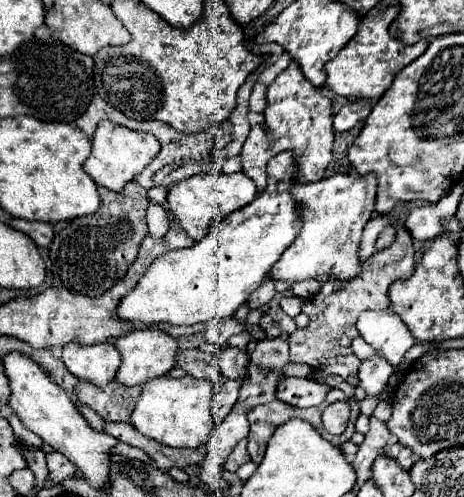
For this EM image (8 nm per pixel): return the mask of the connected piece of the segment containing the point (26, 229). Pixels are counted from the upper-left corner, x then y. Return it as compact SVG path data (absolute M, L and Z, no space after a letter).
M12 219L10 221L10 227L16 229L16 231L22 231L24 235L32 237L32 241L38 245L38 247L48 247L52 237L54 237L54 231L52 231L52 225L50 223L42 223L42 221L24 221L24 219Z

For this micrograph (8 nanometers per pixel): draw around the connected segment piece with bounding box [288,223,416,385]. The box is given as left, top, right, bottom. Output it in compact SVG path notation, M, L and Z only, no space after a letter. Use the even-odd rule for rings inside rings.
M396 223L394 227L396 227L396 241L390 247L374 253L362 265L360 275L348 281L342 281L342 279L326 281L322 283L320 293L316 293L308 301L306 305L306 313L310 317L308 327L294 331L288 339L292 363L308 363L314 369L344 377L350 385L358 385L356 375L362 361L352 351L352 341L358 337L356 319L362 311L368 311L368 309L372 311L390 309L390 301L386 297L390 283L394 283L396 279L408 279L414 273L414 265L416 265L412 235L404 227L404 223Z

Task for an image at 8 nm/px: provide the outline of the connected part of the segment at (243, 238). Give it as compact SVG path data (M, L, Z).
M282 151L268 163L268 187L260 193L252 203L236 209L224 221L218 221L210 227L208 235L188 249L168 251L160 255L150 269L142 275L138 285L120 301L118 317L128 319L138 325L152 325L152 323L170 323L170 325L196 325L210 319L230 317L246 299L248 295L266 279L272 265L280 259L284 249L296 239L302 229L302 207L294 201L290 187L296 181L296 161L292 151Z

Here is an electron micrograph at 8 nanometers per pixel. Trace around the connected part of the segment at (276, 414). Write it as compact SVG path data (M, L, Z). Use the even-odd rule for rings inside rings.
M332 389L330 393L328 393L328 397L324 399L324 403L322 405L318 405L318 407L308 407L308 409L296 409L296 407L292 407L292 405L288 405L288 403L284 403L284 401L278 401L278 399L274 399L274 401L270 401L270 403L266 403L266 405L258 405L258 407L254 407L250 413L248 413L248 421L250 421L250 433L248 433L248 453L250 453L250 459L258 465L260 461L262 461L262 457L264 457L264 449L266 449L266 443L268 443L268 439L272 437L272 433L274 433L274 429L278 427L278 425L282 425L282 423L286 423L288 419L292 419L292 417L298 417L298 419L304 419L304 421L308 421L308 423L312 423L314 425L314 429L326 439L326 441L330 441L332 445L340 445L340 443L344 443L344 441L350 441L350 437L352 437L352 433L354 433L354 421L356 421L356 417L358 417L358 413L360 413L360 407L358 407L358 403L352 399L352 397L346 397L342 391L338 391L338 389ZM334 401L346 401L348 405L350 405L350 421L348 421L348 427L346 427L346 431L342 433L342 435L330 435L330 433L326 433L326 429L322 427L322 421L320 421L320 415L322 415L322 411L330 405L330 403L334 403Z

